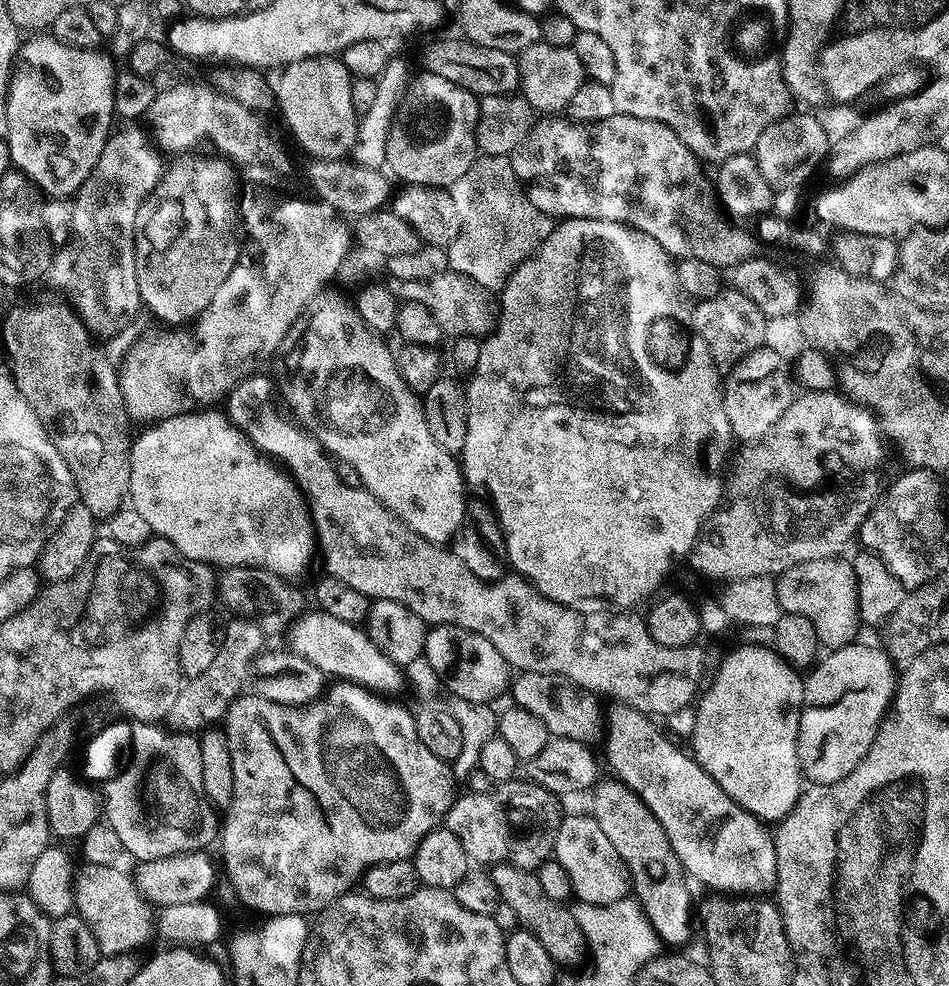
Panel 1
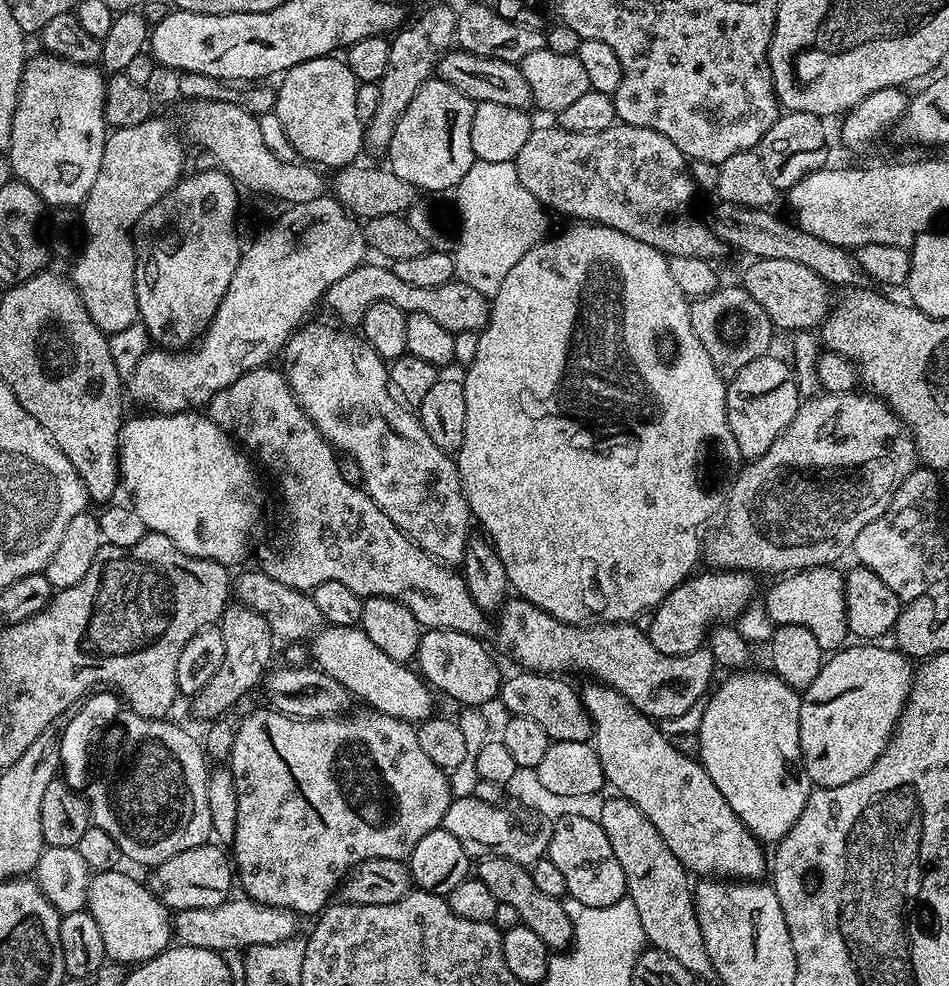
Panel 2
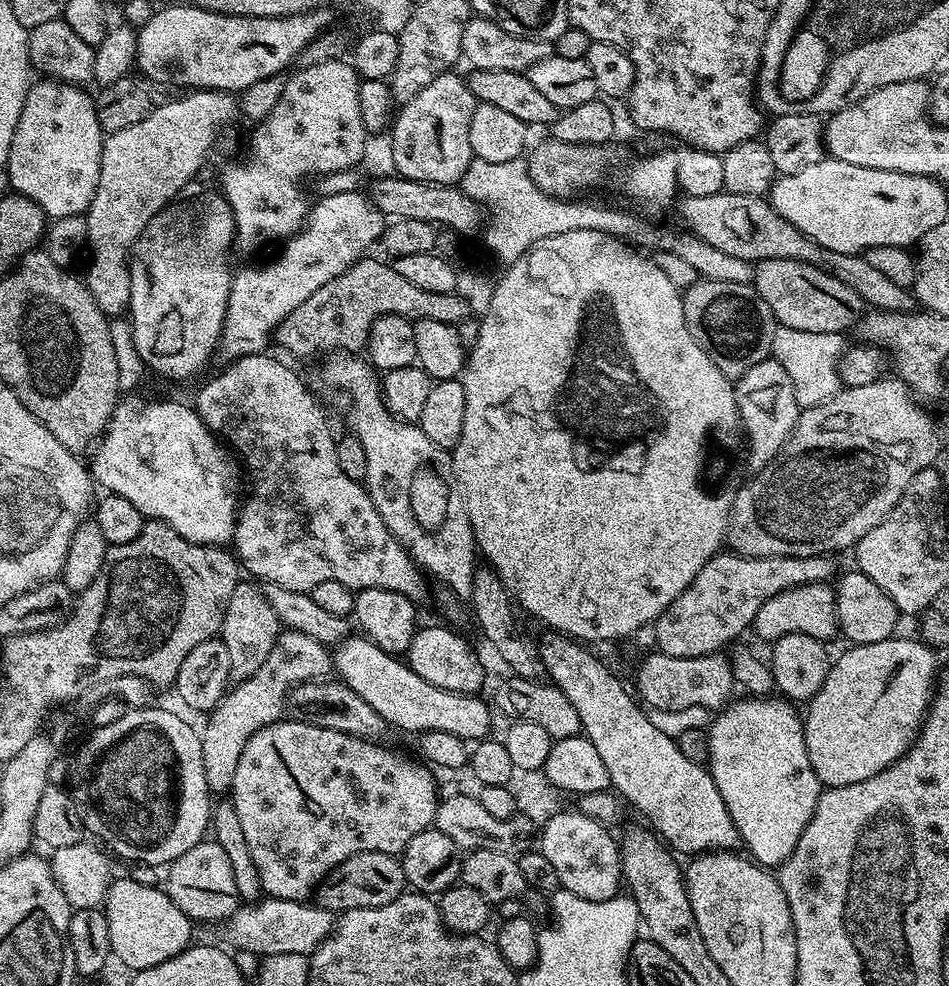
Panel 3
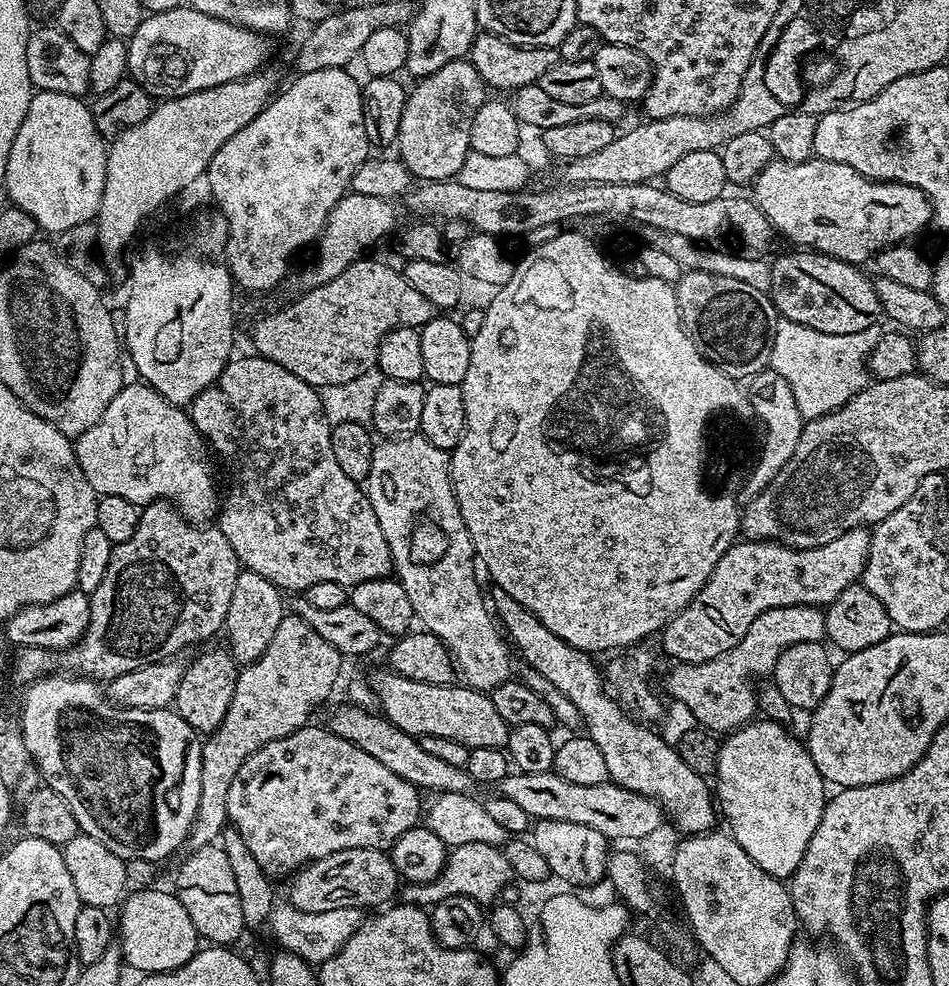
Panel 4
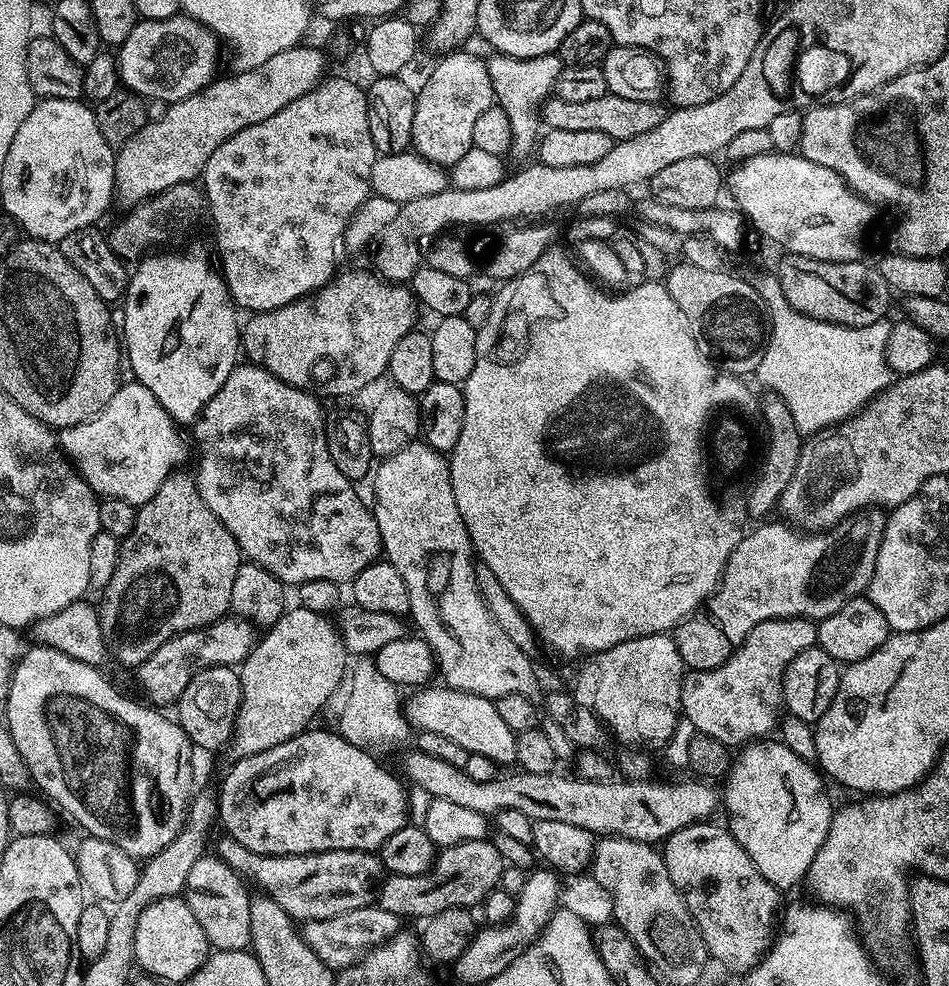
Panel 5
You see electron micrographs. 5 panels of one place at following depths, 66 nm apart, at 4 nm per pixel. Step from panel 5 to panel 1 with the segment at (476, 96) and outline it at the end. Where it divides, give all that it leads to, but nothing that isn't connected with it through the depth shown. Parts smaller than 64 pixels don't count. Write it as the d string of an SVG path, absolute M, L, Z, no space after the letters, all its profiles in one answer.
M424 72L420 77L409 79L408 86L404 90L403 96L400 98L400 104L396 108L396 116L392 119L390 126L390 138L386 142L386 158L388 159L386 168L393 177L394 175L404 184L425 184L428 188L447 188L451 189L454 182L458 182L458 178L462 178L462 174L466 174L466 170L470 170L472 161L477 159L478 149L476 146L476 123L478 122L478 114L480 106L477 97L469 94L462 86L458 86L454 82L446 82L446 78L438 78L438 74L430 74Z

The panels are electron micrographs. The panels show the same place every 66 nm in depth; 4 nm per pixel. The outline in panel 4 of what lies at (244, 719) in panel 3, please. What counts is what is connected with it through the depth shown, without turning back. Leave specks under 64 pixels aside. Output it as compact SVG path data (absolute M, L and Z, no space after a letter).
M285 615L278 626L270 646L266 646L264 653L253 664L243 665L239 669L234 698L230 698L230 710L226 710L226 718L201 743L200 757L202 758L202 790L198 794L198 814L188 832L186 841L189 849L204 848L208 844L216 844L229 823L228 799L230 798L230 782L234 782L236 772L246 762L250 754L254 754L262 746L274 742L278 738L286 738L292 732L305 727L312 716L312 708L322 703L332 692L336 679L340 676L342 657L318 630L314 630L301 616Z

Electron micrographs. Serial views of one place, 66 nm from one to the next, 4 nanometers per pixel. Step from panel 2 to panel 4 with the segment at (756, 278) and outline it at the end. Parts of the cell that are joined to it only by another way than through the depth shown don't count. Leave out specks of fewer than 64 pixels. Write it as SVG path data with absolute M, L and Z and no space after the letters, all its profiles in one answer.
M792 250L785 256L771 261L772 291L770 293L772 304L783 319L798 322L807 328L822 330L822 334L858 334L867 328L877 327L884 316L882 302L878 300L873 277L867 276L855 264L847 264L833 256L823 255L815 250Z

